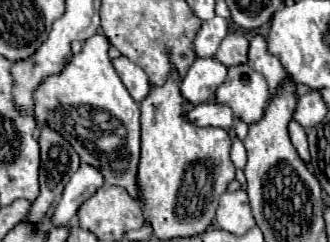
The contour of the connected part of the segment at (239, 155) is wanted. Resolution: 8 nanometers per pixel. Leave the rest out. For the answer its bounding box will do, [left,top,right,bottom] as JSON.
[232,137,246,169]

